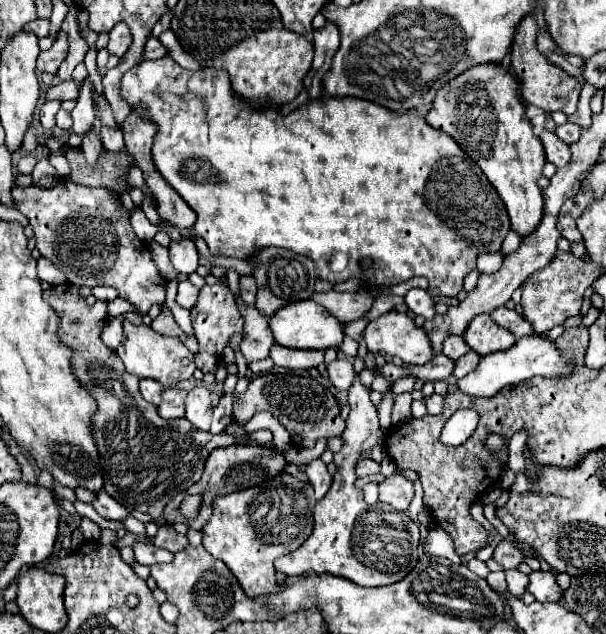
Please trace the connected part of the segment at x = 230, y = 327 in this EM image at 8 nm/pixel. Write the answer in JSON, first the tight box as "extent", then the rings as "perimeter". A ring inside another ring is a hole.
{"extent":[190,284,244,372],"perimeter":[[[222,284],[204,286],[198,294],[198,302],[190,310],[190,316],[192,316],[196,340],[200,344],[200,350],[196,354],[196,368],[200,368],[202,372],[216,372],[216,366],[222,358],[222,350],[228,346],[230,338],[236,332],[242,332],[242,328],[244,328],[244,318],[238,310],[228,286],[222,286]]]}

